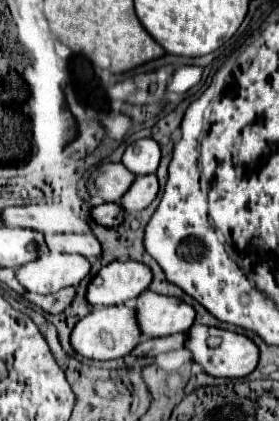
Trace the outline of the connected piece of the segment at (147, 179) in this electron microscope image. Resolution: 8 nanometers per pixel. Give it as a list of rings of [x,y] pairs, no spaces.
[[[139,175],[135,179],[135,183],[131,185],[131,189],[127,191],[127,195],[121,199],[121,207],[131,213],[131,211],[141,211],[145,209],[159,193],[159,181],[157,175]]]

